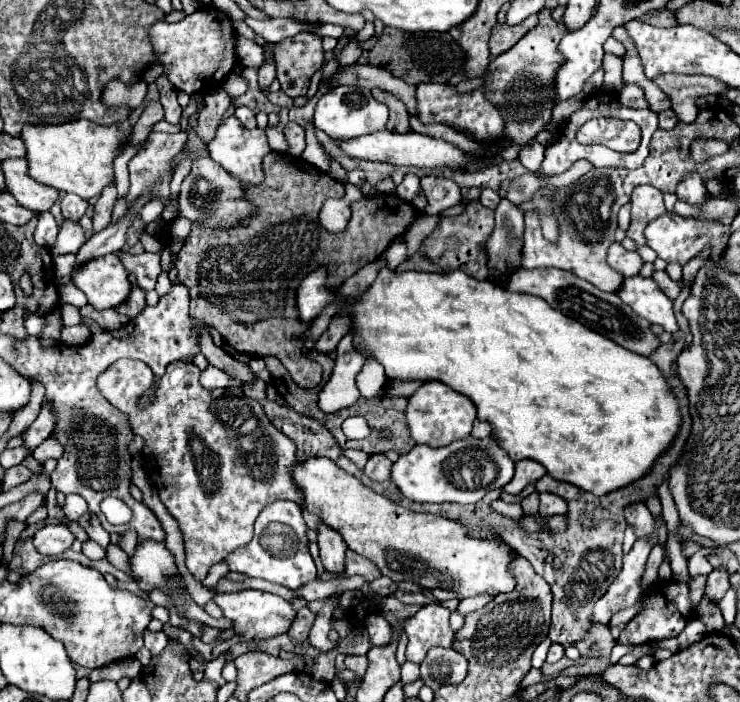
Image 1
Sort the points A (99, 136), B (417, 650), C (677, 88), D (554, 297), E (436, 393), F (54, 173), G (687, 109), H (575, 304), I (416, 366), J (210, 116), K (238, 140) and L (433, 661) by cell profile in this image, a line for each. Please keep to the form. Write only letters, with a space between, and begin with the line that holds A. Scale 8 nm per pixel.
A F
B
C G
D H
E
I
J
K
L

